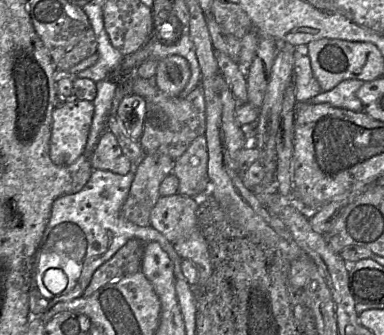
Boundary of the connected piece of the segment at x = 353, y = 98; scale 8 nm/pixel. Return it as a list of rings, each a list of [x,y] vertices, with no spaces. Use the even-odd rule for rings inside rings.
[[[356,79],[342,81],[332,90],[319,93],[310,102],[315,104],[329,104],[337,108],[355,112],[364,112],[363,104],[356,95],[356,92],[363,83],[362,80]]]

